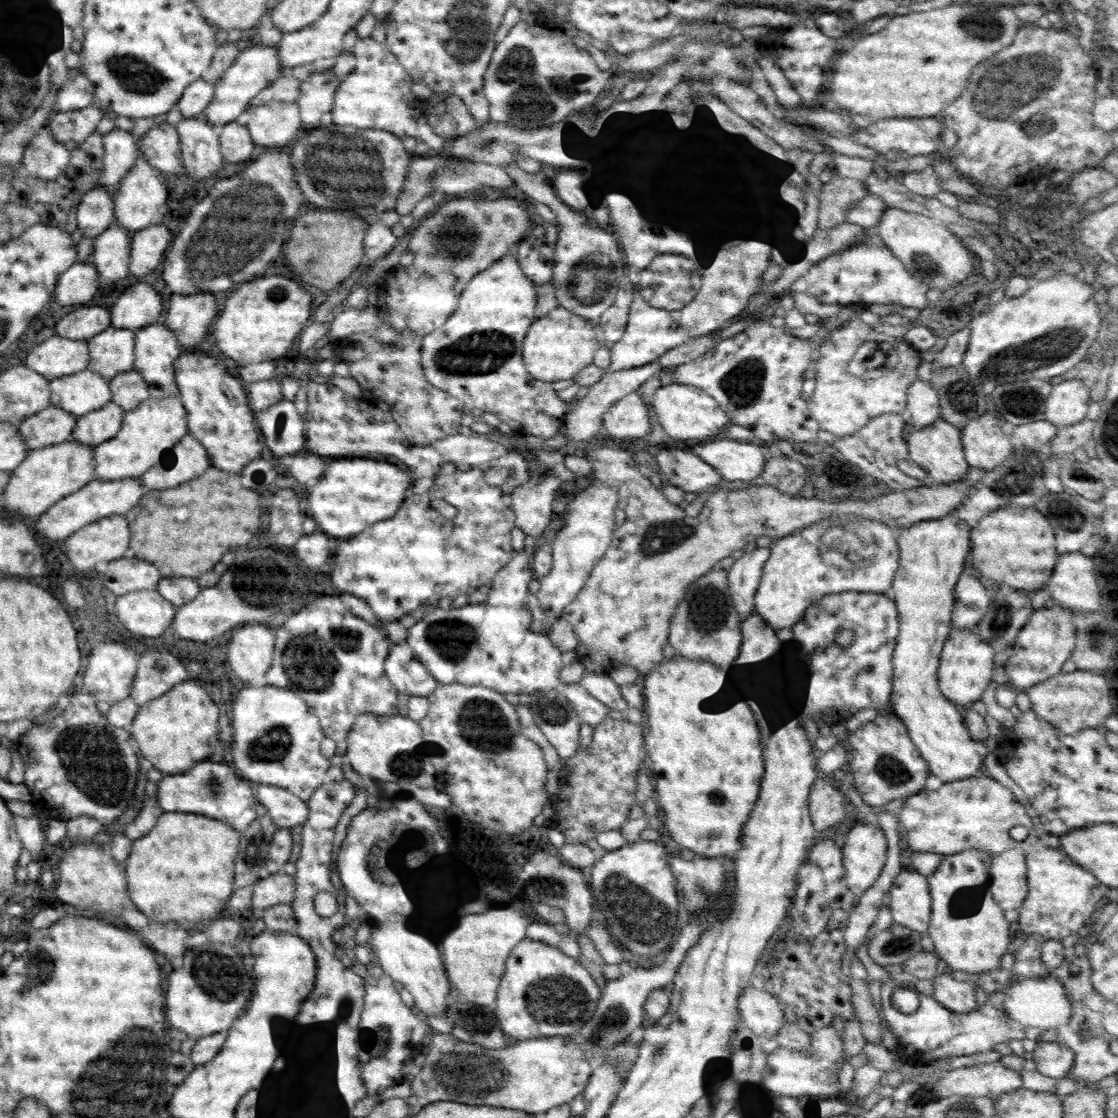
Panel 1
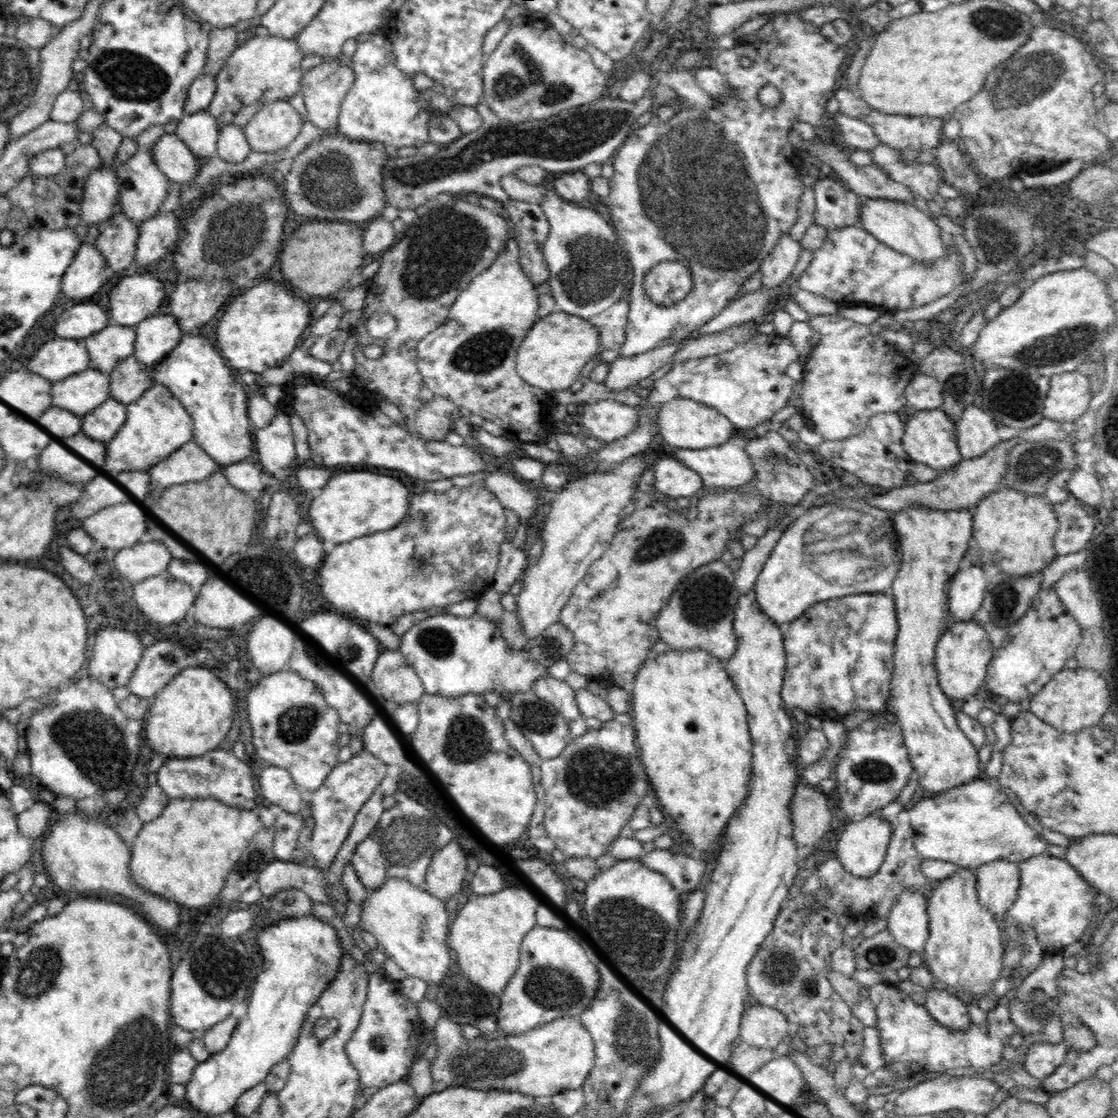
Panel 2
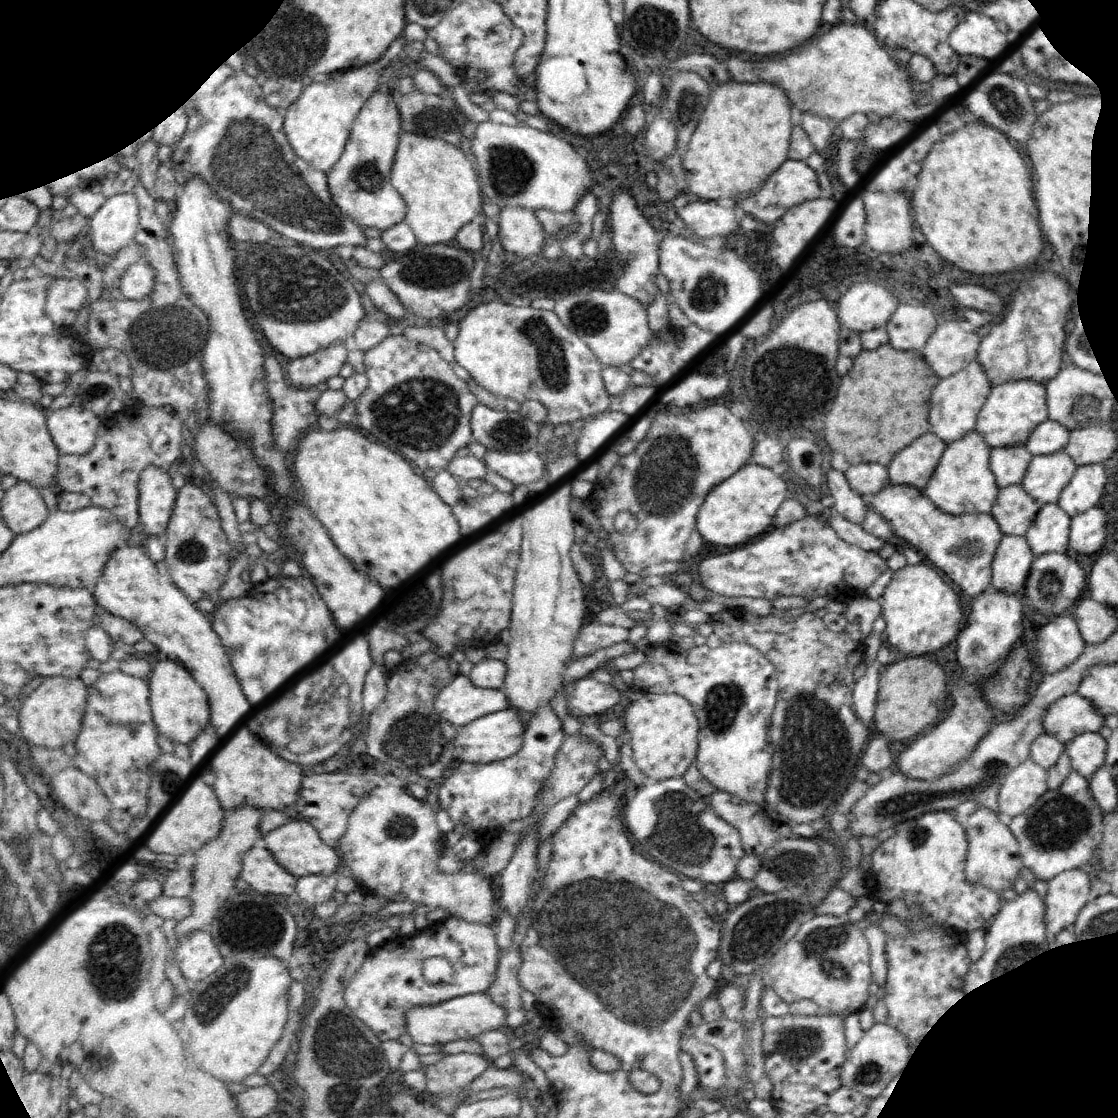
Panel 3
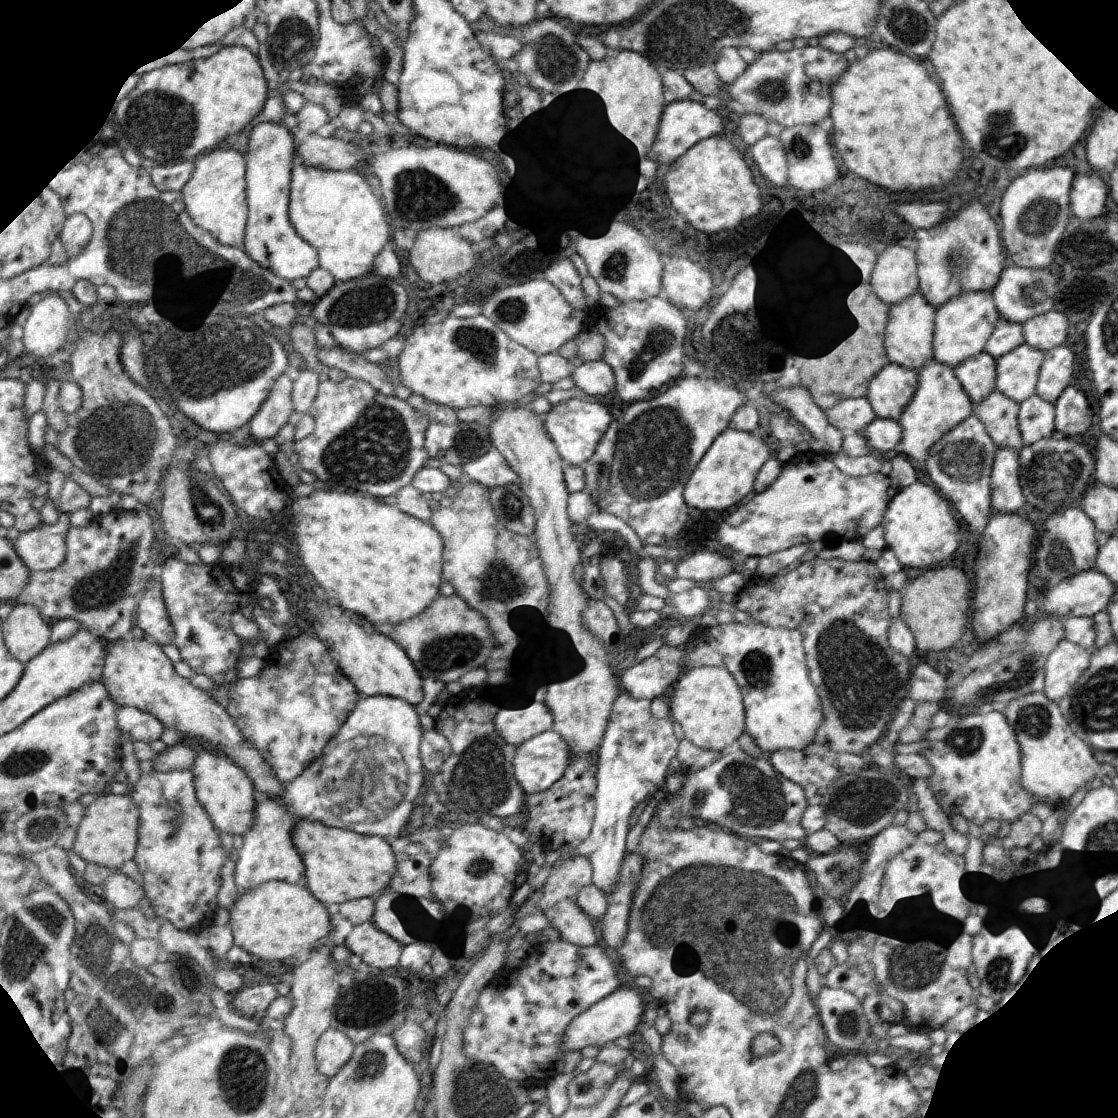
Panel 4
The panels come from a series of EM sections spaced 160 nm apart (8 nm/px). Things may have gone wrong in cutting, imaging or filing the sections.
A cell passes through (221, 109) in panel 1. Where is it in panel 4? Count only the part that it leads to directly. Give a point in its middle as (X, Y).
(1115, 698)

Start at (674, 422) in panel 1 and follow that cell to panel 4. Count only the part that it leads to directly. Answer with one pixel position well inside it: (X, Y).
(539, 763)

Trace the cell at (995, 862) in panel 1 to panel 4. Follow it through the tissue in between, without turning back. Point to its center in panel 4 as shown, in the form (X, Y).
(26, 632)

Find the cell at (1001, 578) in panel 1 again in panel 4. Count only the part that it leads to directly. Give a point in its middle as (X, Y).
(277, 920)

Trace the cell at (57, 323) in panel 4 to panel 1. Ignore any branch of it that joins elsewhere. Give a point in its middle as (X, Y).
(813, 1074)

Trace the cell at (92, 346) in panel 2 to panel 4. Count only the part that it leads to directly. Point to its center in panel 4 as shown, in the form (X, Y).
(1035, 420)

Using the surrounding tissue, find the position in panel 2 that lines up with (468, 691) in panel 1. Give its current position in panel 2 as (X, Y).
(459, 701)

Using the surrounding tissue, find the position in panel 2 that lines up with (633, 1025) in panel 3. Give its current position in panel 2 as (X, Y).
(732, 119)

